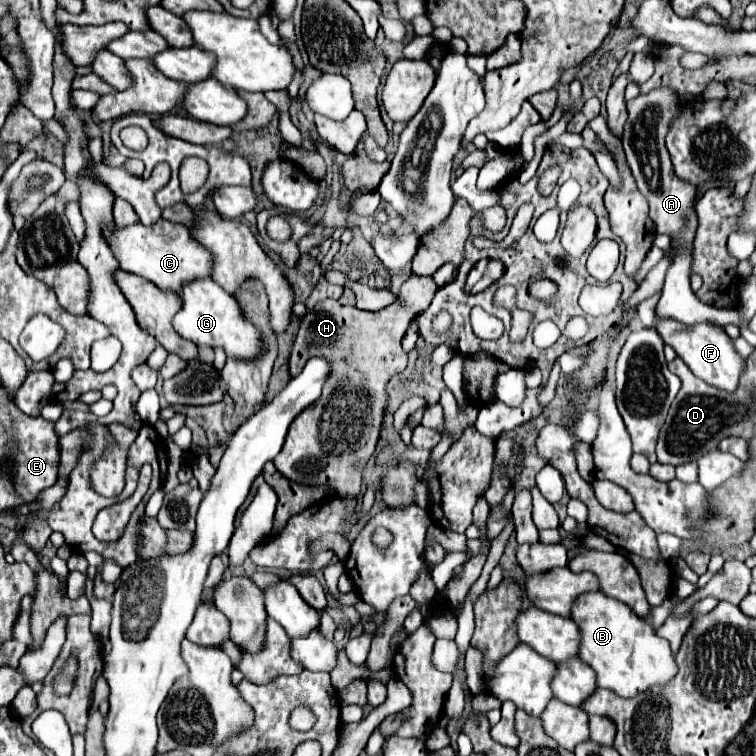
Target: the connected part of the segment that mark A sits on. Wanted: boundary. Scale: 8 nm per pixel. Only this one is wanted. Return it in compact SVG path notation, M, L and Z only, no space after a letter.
M665 88L653 90L647 96L639 94L635 100L631 100L627 104L629 122L625 124L623 148L627 154L627 162L633 170L633 176L637 180L637 188L641 190L641 194L645 194L649 202L651 220L655 222L657 232L671 236L671 242L675 246L685 246L685 244L693 244L695 230L697 230L695 186L687 186L687 182L681 182L673 174L669 152L665 148L665 134L669 122L673 120L673 114L677 114L677 106L679 106L677 94Z

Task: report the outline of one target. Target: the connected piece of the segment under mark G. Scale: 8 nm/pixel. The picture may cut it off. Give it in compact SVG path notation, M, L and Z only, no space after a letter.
M197 278L185 282L181 288L181 300L183 308L175 314L173 326L183 338L211 348L221 346L231 358L255 358L261 352L261 332L243 318L235 298L227 290L221 290L215 280Z

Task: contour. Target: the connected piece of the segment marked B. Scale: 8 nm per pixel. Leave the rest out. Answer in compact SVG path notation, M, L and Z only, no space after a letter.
M585 592L575 598L571 618L579 626L579 658L597 674L597 686L609 688L623 698L631 698L649 686L669 682L677 672L673 652L665 638L659 638L651 626L629 606L605 596L603 592Z

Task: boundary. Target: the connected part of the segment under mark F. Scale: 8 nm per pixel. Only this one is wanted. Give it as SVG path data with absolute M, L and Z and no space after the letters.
M655 316L655 330L669 344L677 356L689 366L689 370L711 386L719 386L725 392L733 392L739 382L739 374L743 370L743 358L733 350L733 340L725 334L725 330L713 322L699 322L693 326L681 324L671 318Z

